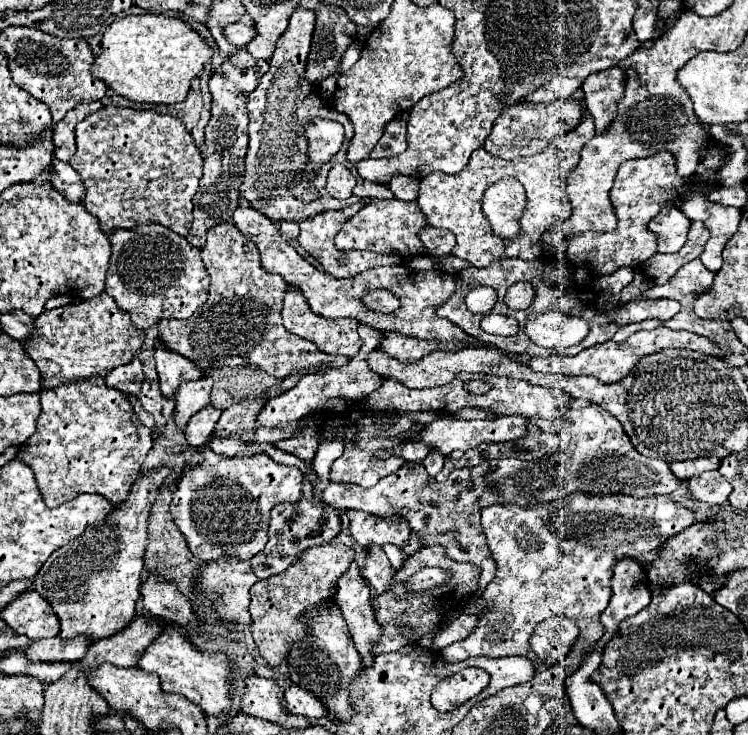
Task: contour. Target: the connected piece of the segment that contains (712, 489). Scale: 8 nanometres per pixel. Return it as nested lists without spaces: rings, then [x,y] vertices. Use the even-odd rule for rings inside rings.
[[[714,470],[714,472],[706,472],[702,476],[696,476],[694,480],[688,480],[688,490],[694,500],[720,506],[728,500],[732,486],[720,476],[718,470]]]

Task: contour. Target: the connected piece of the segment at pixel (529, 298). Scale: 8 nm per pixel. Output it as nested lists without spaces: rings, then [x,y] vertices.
[[[518,282],[512,284],[504,296],[504,302],[512,310],[526,310],[530,308],[535,299],[534,286],[530,282]]]

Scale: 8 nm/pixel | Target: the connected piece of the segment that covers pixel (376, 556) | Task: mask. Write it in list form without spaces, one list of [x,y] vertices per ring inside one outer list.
[[[370,548],[362,576],[370,582],[370,586],[374,586],[376,592],[382,594],[390,590],[396,570],[390,566],[390,560],[386,560],[386,554],[382,548]]]

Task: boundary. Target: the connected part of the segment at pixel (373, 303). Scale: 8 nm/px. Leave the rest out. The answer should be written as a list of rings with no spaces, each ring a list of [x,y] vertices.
[[[370,290],[362,301],[366,308],[380,314],[392,314],[400,308],[400,300],[390,290]]]

